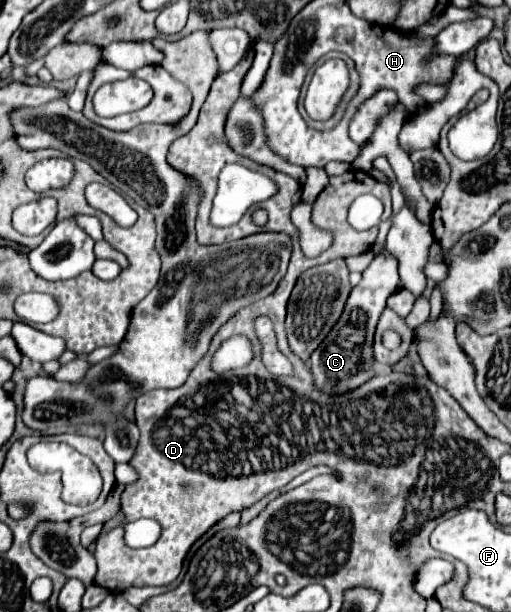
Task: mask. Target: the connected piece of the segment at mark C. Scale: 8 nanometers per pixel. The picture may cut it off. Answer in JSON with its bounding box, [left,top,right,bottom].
[311,251,399,393]

